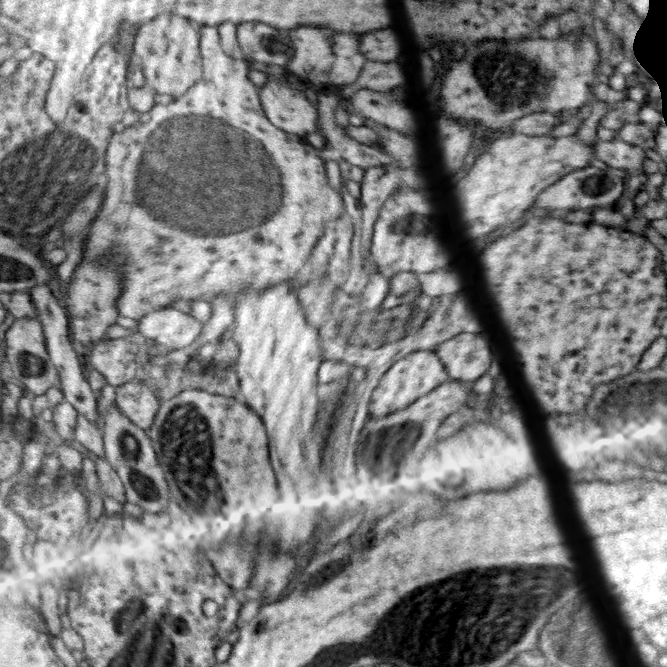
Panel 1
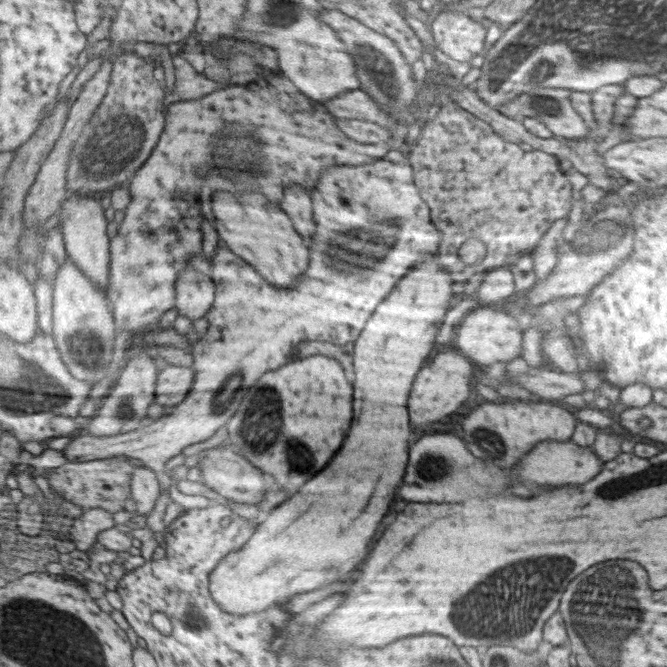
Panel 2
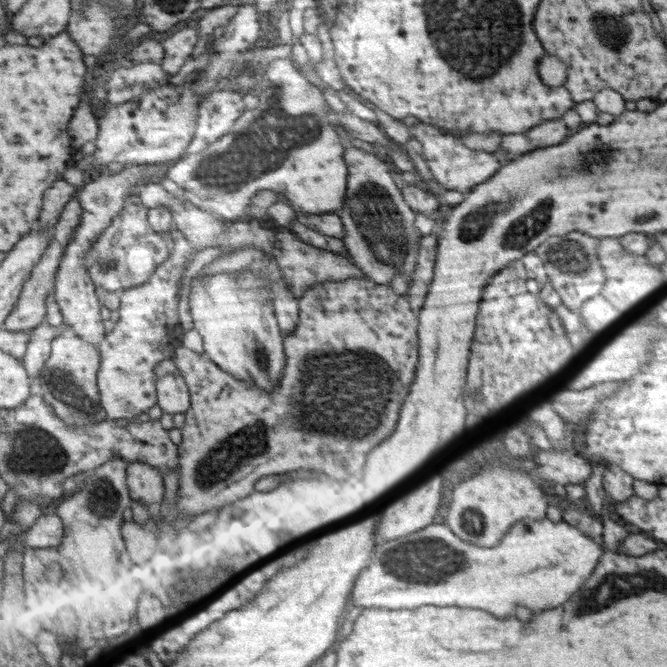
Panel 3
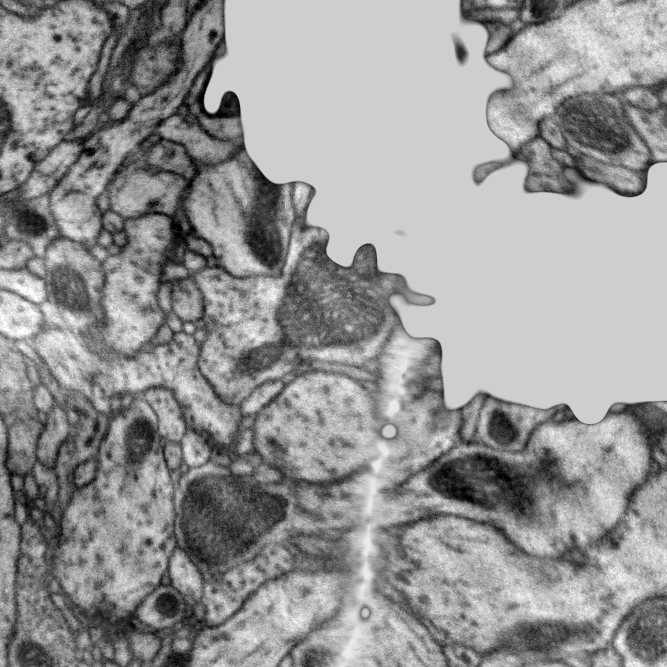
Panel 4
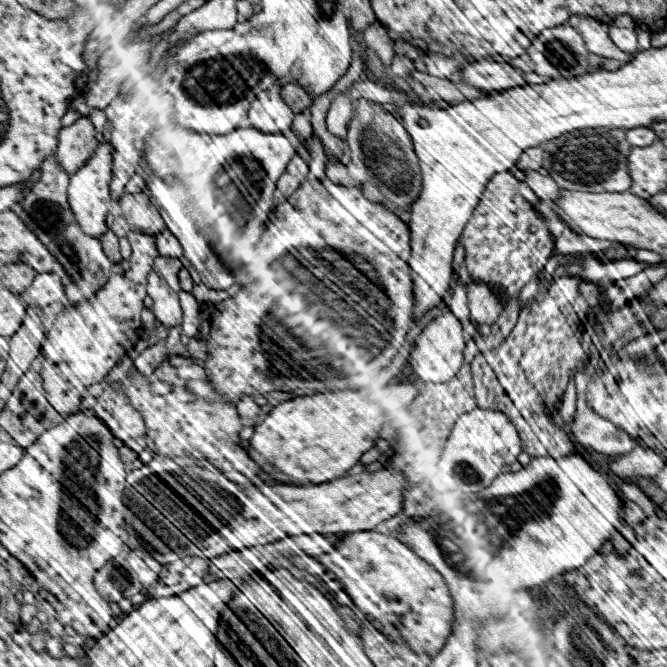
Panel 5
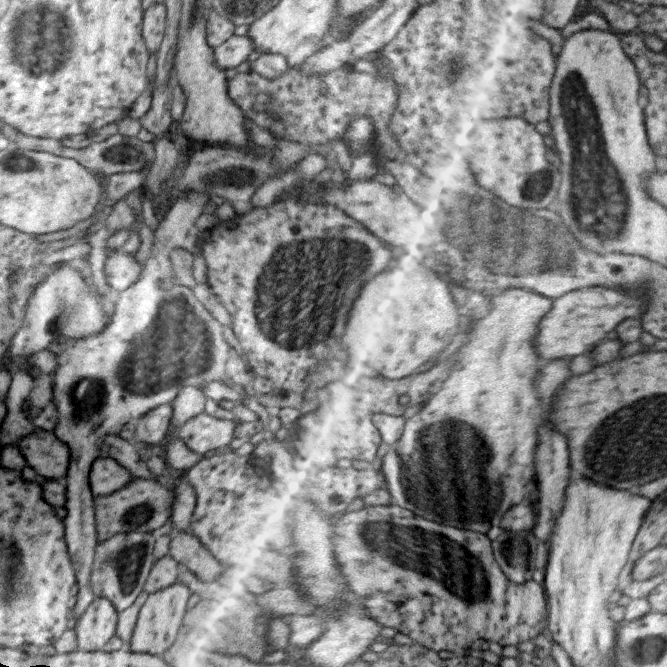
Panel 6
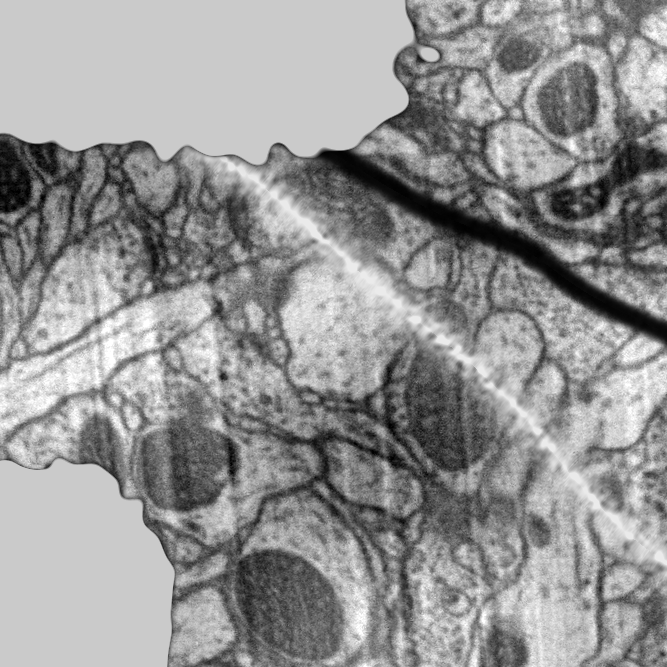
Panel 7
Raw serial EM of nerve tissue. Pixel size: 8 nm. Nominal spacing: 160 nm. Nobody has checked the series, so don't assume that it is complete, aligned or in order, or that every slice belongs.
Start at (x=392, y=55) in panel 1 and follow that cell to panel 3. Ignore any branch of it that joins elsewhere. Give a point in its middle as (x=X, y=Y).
(x=458, y=169)

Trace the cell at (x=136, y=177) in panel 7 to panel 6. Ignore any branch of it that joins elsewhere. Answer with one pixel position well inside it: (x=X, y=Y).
(x=205, y=432)

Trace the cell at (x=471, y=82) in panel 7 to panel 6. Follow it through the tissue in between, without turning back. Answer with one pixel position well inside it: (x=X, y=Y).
(x=234, y=51)

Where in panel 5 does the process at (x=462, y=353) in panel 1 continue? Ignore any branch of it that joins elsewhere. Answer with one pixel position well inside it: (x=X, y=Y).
(x=438, y=353)

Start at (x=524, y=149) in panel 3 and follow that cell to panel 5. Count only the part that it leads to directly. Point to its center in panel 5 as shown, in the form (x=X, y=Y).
(x=560, y=55)

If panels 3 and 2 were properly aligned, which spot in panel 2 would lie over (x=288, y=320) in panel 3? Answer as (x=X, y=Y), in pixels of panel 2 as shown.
(x=295, y=189)

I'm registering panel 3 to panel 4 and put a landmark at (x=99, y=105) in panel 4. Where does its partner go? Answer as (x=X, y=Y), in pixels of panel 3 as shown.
(x=85, y=155)

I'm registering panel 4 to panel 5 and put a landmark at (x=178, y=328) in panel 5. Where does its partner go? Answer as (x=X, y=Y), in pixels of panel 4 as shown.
(x=199, y=308)

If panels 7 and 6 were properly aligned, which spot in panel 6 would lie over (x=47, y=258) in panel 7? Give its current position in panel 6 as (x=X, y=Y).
(x=194, y=546)

